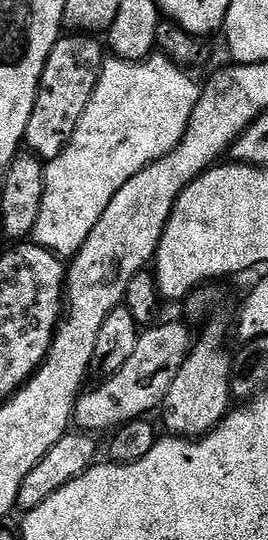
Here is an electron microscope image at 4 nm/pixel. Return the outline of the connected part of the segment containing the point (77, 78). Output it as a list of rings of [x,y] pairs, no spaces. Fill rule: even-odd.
[[[67,34],[57,40],[44,64],[40,86],[36,94],[35,110],[25,131],[28,151],[38,159],[48,162],[58,157],[74,136],[75,128],[91,100],[105,54],[94,37],[87,34]]]

